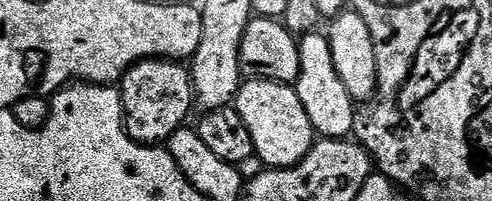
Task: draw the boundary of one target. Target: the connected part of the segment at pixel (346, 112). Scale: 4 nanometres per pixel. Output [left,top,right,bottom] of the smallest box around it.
[296,33,355,139]

